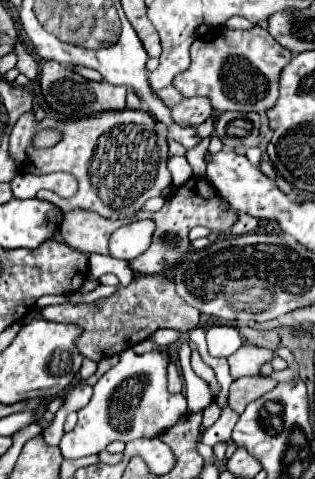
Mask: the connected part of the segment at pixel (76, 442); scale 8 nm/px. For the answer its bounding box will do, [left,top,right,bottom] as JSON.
[62,348,186,458]

